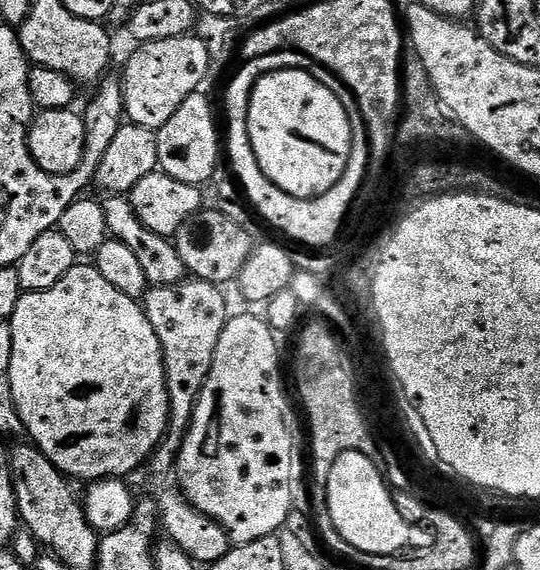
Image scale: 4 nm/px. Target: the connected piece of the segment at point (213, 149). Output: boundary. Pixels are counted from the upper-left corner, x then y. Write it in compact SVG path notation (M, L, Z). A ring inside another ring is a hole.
M200 90L189 94L185 102L157 131L157 154L159 155L158 171L169 174L169 178L177 178L177 182L185 182L202 186L216 179L215 171L219 168L219 152L221 156L221 132L215 125L215 112L211 109L211 100L206 91Z

